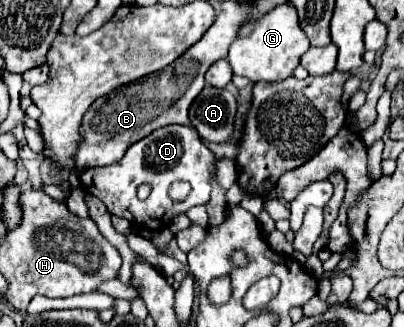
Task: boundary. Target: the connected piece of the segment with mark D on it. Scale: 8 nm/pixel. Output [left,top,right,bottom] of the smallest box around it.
[80,126,216,226]

